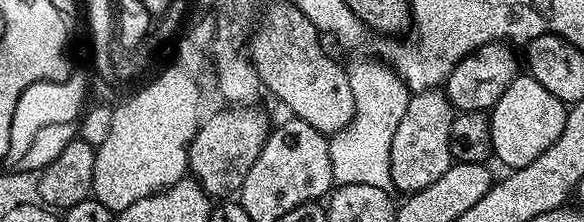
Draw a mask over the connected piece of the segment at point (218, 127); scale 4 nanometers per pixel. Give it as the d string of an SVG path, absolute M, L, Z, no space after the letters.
M260 109L224 110L228 111L220 111L217 115L210 116L208 120L205 118L199 124L196 136L189 145L188 155L187 170L190 172L191 178L195 179L202 190L216 201L227 200L239 192L242 181L246 181L246 173L250 173L254 161L258 161L258 153L262 153L262 145L268 139L270 130L270 122L268 123L267 117L262 112L256 111Z

